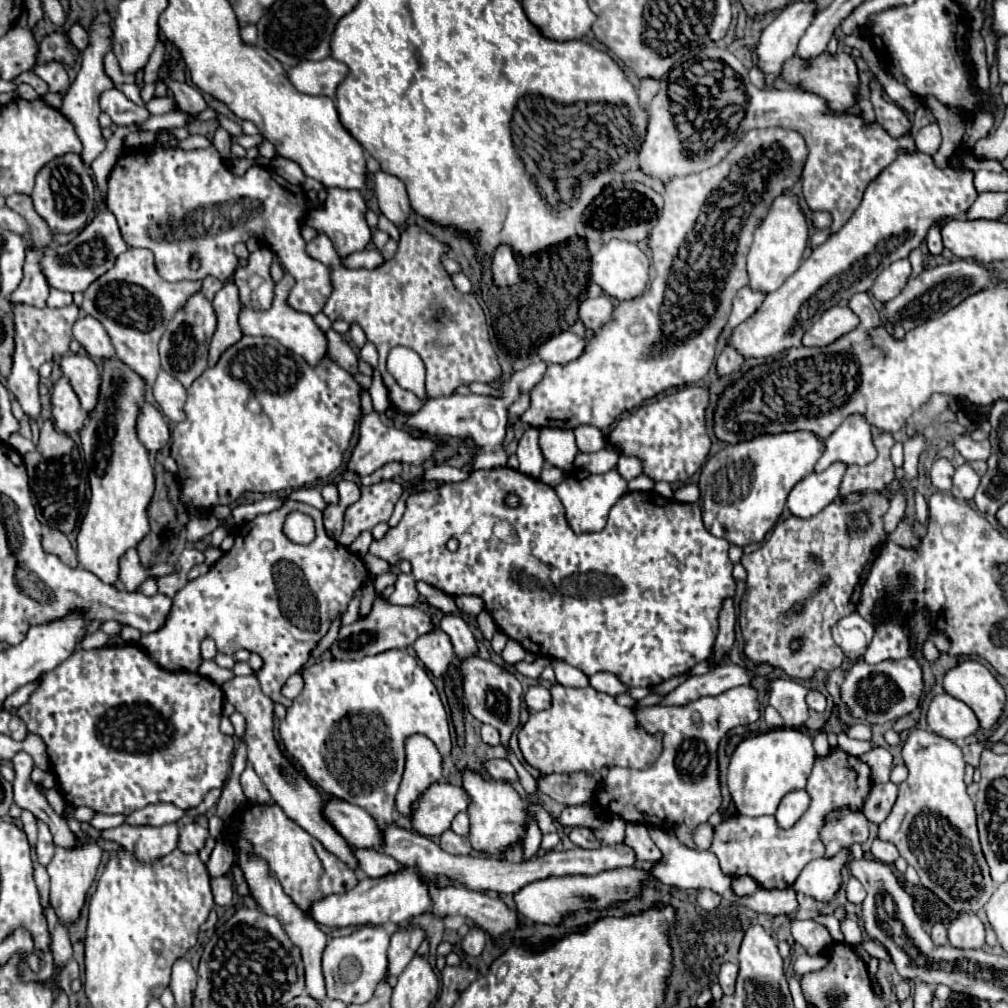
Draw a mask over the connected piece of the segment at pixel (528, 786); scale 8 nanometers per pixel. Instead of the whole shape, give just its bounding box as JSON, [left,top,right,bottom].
[509,754,537,796]

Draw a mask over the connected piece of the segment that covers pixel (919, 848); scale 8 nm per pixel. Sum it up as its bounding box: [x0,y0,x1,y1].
[879,730,997,914]

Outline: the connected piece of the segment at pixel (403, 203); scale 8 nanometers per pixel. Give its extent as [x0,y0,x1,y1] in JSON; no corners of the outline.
[375,172,411,226]

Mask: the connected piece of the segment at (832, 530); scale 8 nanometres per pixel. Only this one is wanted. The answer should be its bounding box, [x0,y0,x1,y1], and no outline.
[741,432,919,684]

